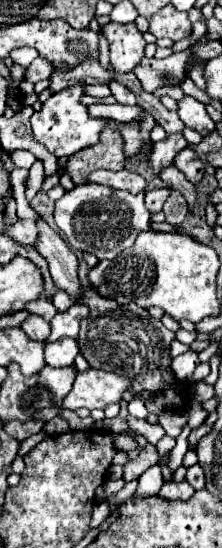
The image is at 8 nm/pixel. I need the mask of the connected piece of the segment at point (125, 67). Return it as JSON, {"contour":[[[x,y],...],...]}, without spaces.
{"contour":[[[108,23],[106,27],[100,29],[100,33],[110,43],[110,63],[114,71],[118,73],[132,71],[136,63],[144,57],[146,41],[134,23],[128,23],[128,25]]]}

